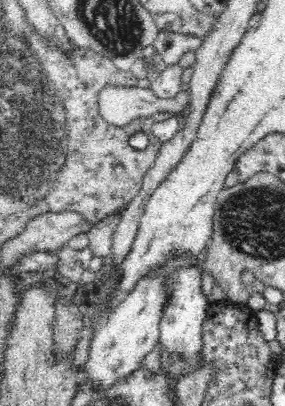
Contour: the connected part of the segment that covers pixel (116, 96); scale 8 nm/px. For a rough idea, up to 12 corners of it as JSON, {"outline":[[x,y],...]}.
{"outline":[[109,86],[101,116],[115,126],[179,112],[190,91],[159,98],[152,88]]}

